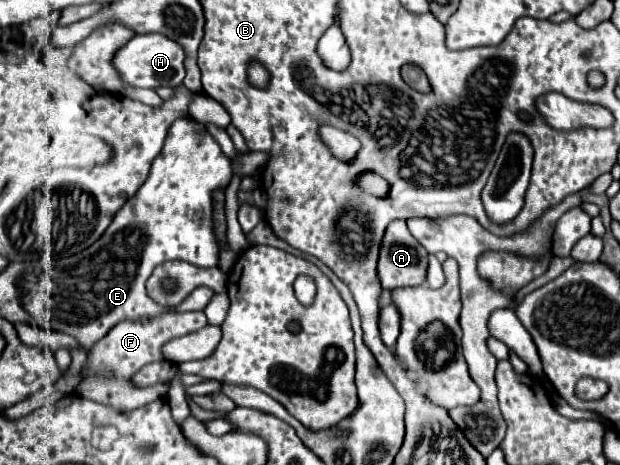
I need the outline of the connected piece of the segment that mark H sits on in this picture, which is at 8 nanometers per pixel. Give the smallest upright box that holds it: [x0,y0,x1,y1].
[114,34,186,88]

